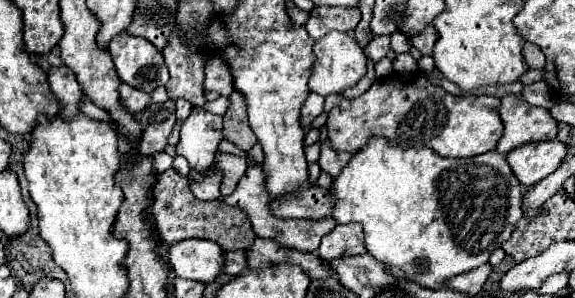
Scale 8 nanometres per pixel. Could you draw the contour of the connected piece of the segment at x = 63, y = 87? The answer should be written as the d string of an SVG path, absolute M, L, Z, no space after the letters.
M66 65L52 67L48 71L48 83L50 83L50 89L54 91L54 95L60 99L60 113L66 119L80 113L78 101L84 97L84 93L76 81L74 71L70 71Z

